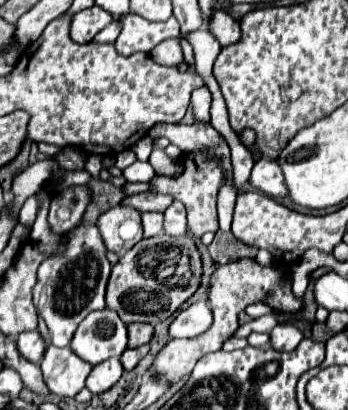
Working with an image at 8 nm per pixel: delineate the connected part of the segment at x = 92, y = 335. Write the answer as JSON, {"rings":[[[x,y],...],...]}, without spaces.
{"rings":[[[104,308],[88,314],[82,320],[70,342],[70,348],[82,360],[94,366],[114,356],[120,358],[120,354],[126,350],[126,342],[126,324],[114,310]]]}

